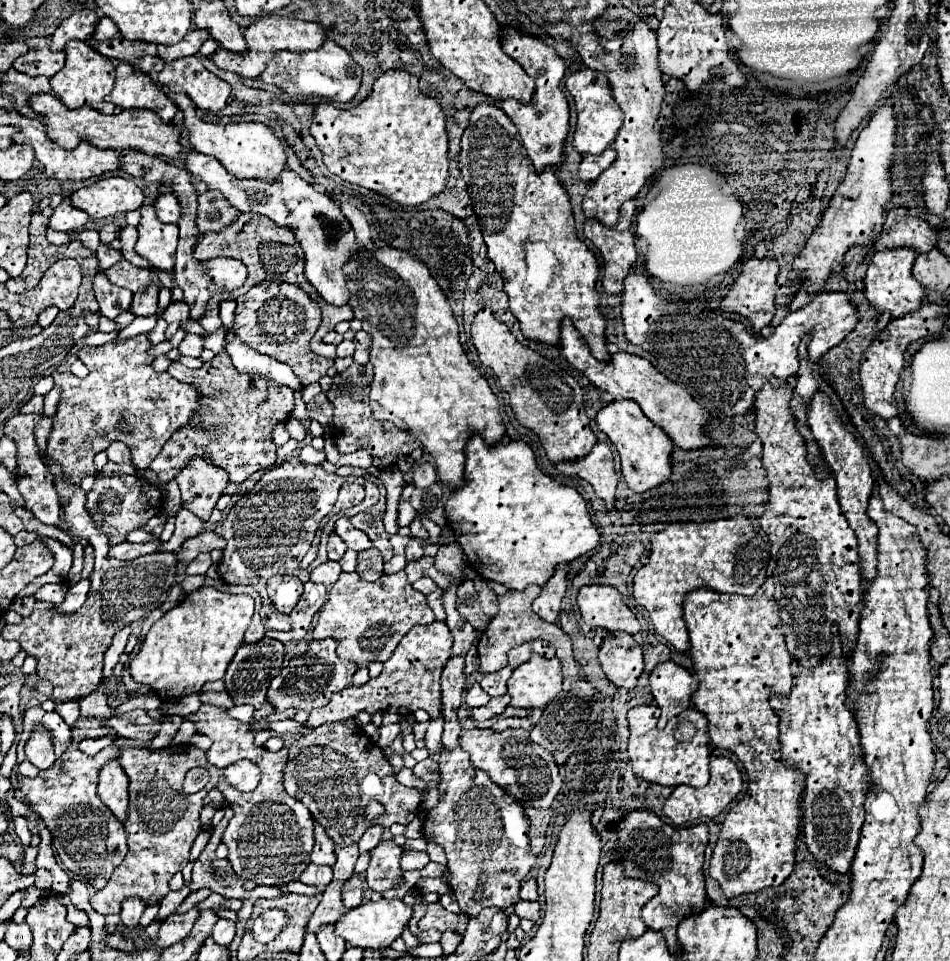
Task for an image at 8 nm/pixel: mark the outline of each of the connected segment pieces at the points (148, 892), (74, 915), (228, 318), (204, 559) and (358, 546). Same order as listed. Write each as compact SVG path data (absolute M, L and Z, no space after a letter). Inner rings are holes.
M179 744L179 746L167 746L161 750L147 750L147 748L127 748L121 752L119 756L119 764L125 770L125 774L129 776L129 818L125 822L125 834L127 834L127 842L129 842L129 852L125 856L125 860L115 868L113 876L109 878L107 886L99 892L95 892L95 896L91 898L91 906L99 912L99 914L119 914L121 912L121 902L129 896L141 898L147 906L159 904L163 900L163 896L169 892L169 880L175 872L183 870L183 866L189 862L189 852L191 846L201 830L201 822L199 822L199 810L203 808L203 798L207 796L207 792L211 788L215 788L215 784L219 782L219 778L225 778L237 790L253 790L259 784L259 768L255 768L255 764L251 764L249 760L240 760L235 764L225 768L215 768L207 762L207 756L203 750L191 746L191 744ZM195 766L203 766L211 772L211 780L209 784L197 792L197 794L185 794L181 790L183 778L185 774L195 768Z
M55 894L59 896L59 901L65 904L67 908L67 920L75 926L89 926L89 918L83 910L77 910L77 908L71 903L68 896L60 896L61 894Z
M227 300L227 302L221 302L219 307L220 307L220 318L223 326L227 330L231 330L234 324L235 302Z
M199 554L193 562L189 562L187 574L205 574L209 566L211 566L211 556L209 554Z
M341 516L337 522L335 522L335 532L339 534L339 538L347 544L347 548L351 548L351 550L365 550L365 548L371 548L373 544L371 544L371 540L367 538L367 534L365 532L361 532L361 530L357 530L357 528L353 528L351 526L351 522L349 522L349 518L345 518L345 516Z

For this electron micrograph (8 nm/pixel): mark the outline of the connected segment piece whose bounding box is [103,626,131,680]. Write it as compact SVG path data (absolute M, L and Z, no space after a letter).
M127 626L119 634L115 634L111 646L107 648L105 658L103 658L103 676L105 676L105 680L111 680L113 678L113 668L117 664L119 656L123 654L123 648L125 648L125 642L127 642L129 636L131 636L131 626Z

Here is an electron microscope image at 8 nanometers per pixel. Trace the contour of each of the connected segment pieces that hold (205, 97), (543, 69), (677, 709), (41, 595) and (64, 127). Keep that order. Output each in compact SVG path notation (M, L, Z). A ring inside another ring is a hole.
M197 56L167 62L157 74L157 82L169 86L171 90L185 92L197 104L197 108L211 112L225 108L231 94L231 86L205 70Z
M517 26L501 28L501 48L505 54L513 56L523 66L523 70L535 80L535 94L533 94L531 102L521 104L519 100L507 98L507 100L501 100L501 108L511 118L511 122L519 128L521 142L527 150L535 170L541 172L545 166L559 168L559 164L563 162L563 142L569 132L569 104L567 104L565 94L559 88L559 82L565 74L565 62L541 38L527 34Z
M671 660L657 664L649 676L649 682L655 704L661 708L661 718L657 724L659 728L663 728L669 718L679 716L683 710L689 708L691 694L697 688L695 674ZM659 668L663 670L659 672Z
M45 584L35 592L35 600L39 602L51 602L51 604L59 604L65 598L65 588L61 584Z
M39 94L39 96L33 96L29 102L37 114L45 116L49 138L67 150L75 148L79 140L89 140L97 148L113 148L113 150L133 148L133 150L143 150L151 156L177 158L181 152L181 144L179 144L181 130L175 124L165 124L151 110L121 110L117 114L95 112L93 108L87 108L87 106L69 110L53 94Z

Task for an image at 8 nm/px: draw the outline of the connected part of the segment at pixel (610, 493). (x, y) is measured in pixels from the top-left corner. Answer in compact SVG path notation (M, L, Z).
M597 442L595 448L579 462L559 462L557 470L563 474L571 474L587 480L595 494L605 502L607 510L613 510L615 504L615 488L619 478L613 470L613 454L605 442Z

